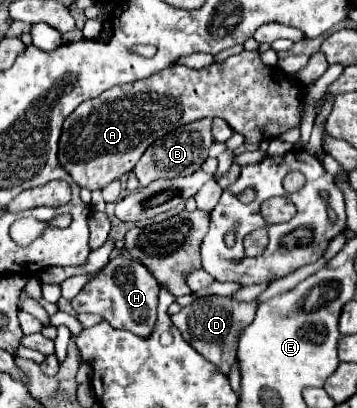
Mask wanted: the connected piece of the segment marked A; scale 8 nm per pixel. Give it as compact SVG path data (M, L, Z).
M243 51L239 55L225 59L223 63L213 63L203 69L173 65L153 77L129 85L113 87L97 99L83 101L63 123L63 131L59 139L59 163L65 167L67 173L71 173L73 181L79 187L95 191L95 189L103 189L109 181L129 173L135 167L135 163L141 159L145 149L153 145L153 141L161 139L163 135L171 133L173 129L185 123L203 117L221 117L231 125L233 131L245 137L245 143L261 143L275 139L293 127L299 127L305 113L305 105L307 105L305 87L297 81L297 77L285 73L281 67L263 65L257 51Z

